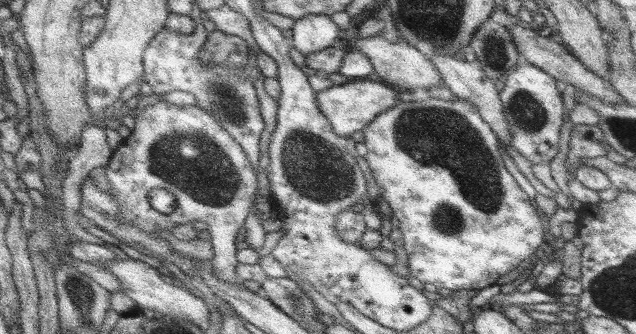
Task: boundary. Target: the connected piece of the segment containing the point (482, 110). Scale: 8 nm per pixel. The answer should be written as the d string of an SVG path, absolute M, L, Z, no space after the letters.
M433 56L429 59L443 78L443 84L450 88L450 92L456 98L467 100L472 106L475 106L476 112L482 117L482 120L485 120L490 129L497 135L499 143L508 146L512 135L510 134L510 125L503 111L499 92L494 85L495 80L485 75L479 63L461 61L452 56Z

